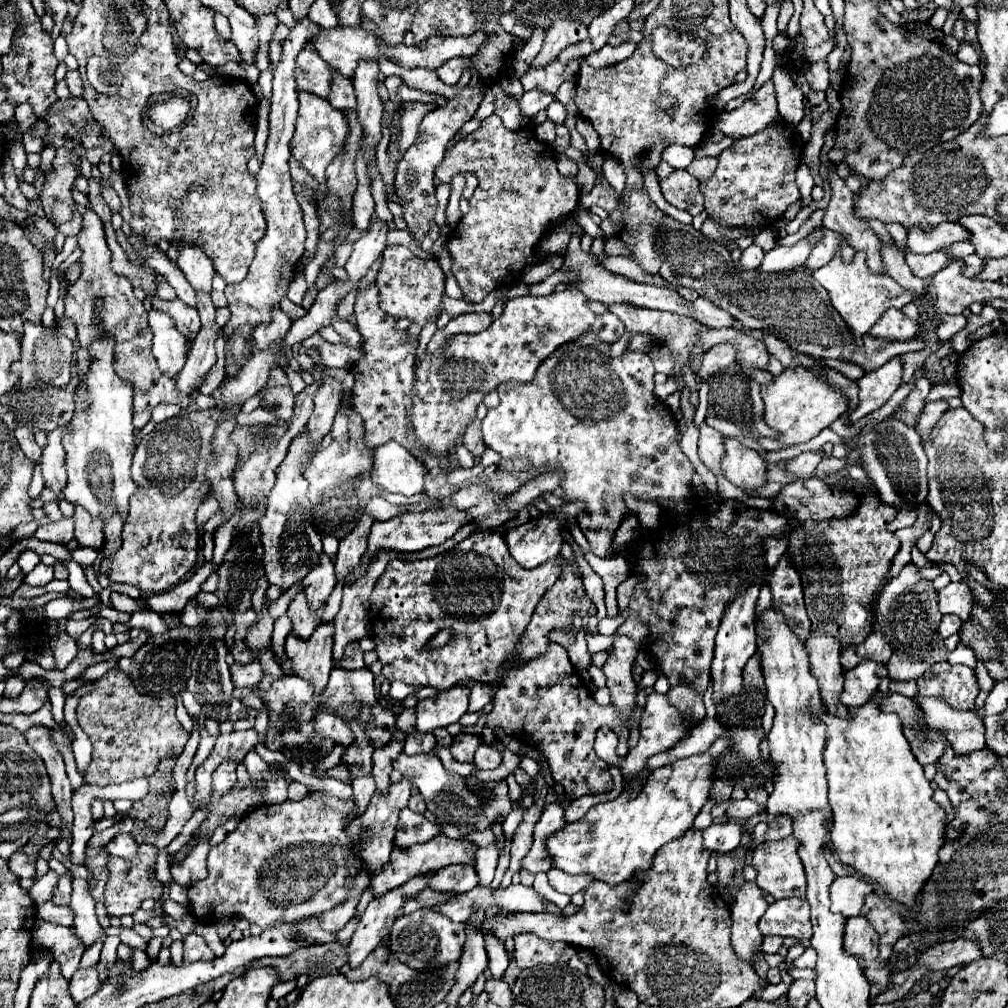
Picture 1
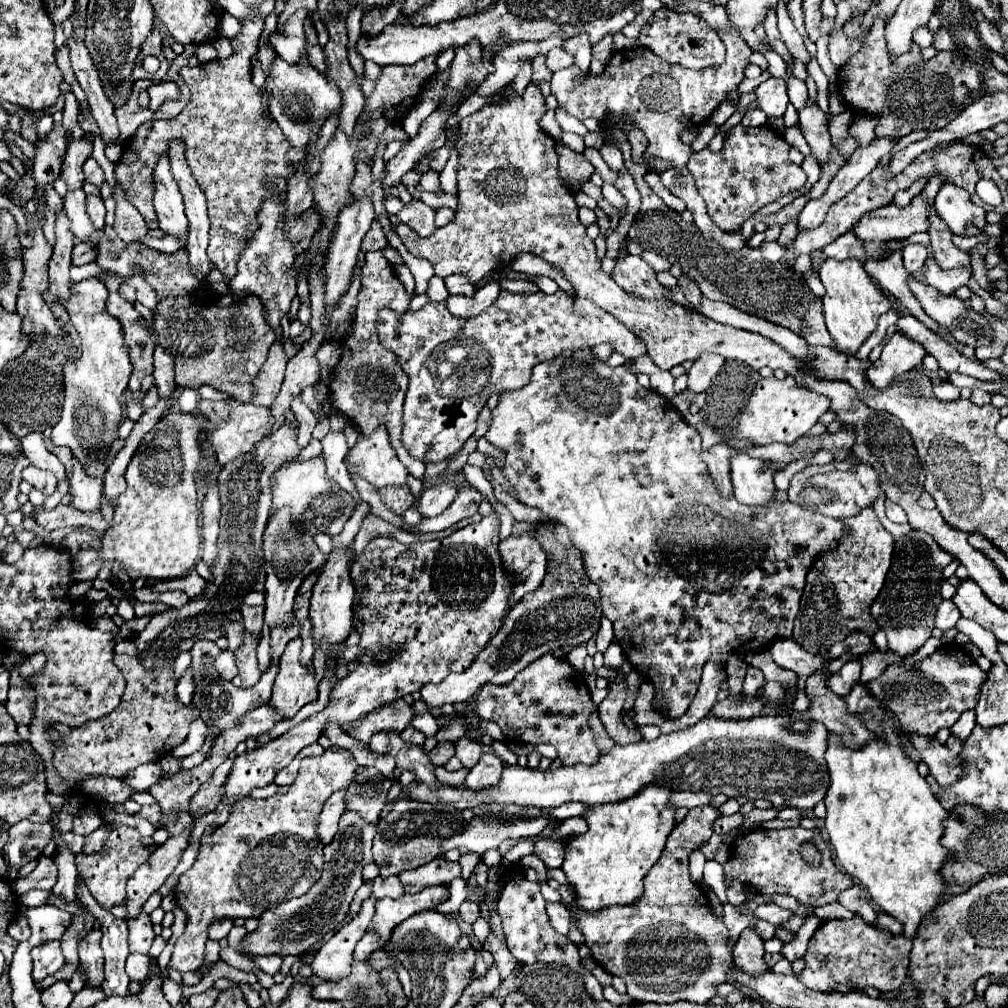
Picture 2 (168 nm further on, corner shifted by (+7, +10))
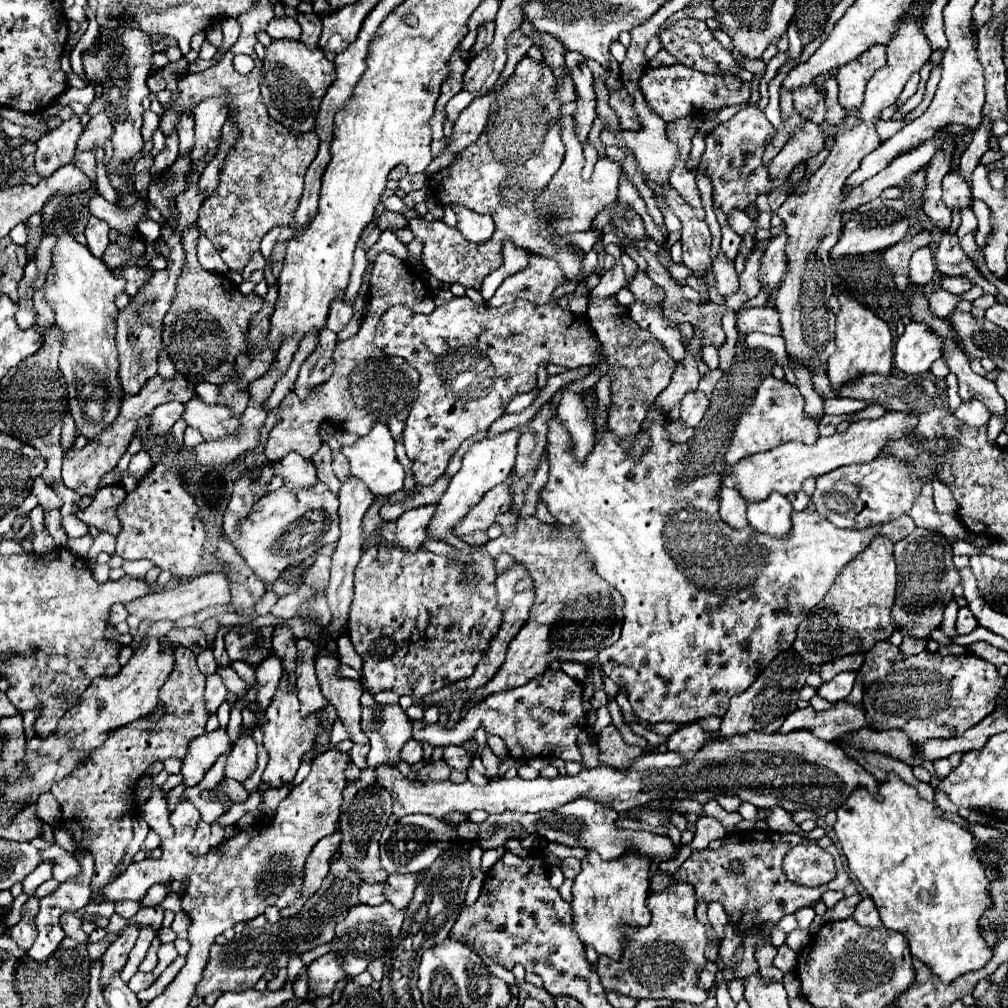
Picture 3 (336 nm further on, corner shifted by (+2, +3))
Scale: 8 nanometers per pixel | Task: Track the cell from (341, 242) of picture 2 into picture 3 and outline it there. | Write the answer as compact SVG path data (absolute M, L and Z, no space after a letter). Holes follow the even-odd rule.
M340 298L340 300L334 300L332 304L330 304L330 312L328 312L328 320L326 320L326 328L330 328L332 332L340 332L346 324L348 324L348 320L352 318L352 306L344 300L344 298Z

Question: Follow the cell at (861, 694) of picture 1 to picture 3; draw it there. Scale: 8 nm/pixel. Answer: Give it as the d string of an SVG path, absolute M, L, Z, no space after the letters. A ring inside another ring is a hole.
M842 672L842 674L838 674L834 680L824 682L824 684L818 688L818 694L820 694L822 698L826 698L828 702L842 700L842 698L846 698L846 696L852 692L854 680L856 680L856 674L854 674L854 672Z

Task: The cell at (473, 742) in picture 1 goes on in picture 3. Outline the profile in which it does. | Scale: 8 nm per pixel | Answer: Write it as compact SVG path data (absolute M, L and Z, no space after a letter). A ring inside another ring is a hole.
M444 758L440 760L432 760L430 764L426 764L420 772L418 772L420 780L448 780L450 778L450 766L446 764Z

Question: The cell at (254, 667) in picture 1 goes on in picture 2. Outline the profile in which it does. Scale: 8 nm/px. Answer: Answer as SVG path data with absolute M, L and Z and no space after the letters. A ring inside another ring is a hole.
M223 651L223 653L213 661L213 669L217 671L217 677L219 677L219 679L231 681L231 679L237 675L237 665L235 665L233 651Z

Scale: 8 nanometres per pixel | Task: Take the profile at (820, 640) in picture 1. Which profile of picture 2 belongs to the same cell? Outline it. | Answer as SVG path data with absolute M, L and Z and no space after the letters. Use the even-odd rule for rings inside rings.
M825 669L813 673L807 679L807 693L813 699L813 703L803 715L797 717L805 721L813 719L823 723L833 735L841 735L841 739L845 739L845 747L865 747L865 743L873 739L873 733L865 729L855 715L847 713L845 701L827 689L825 679Z

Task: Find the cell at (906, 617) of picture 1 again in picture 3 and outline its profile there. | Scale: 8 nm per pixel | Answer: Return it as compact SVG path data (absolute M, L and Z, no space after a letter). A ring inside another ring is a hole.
M916 528L910 536L894 544L894 558L898 564L898 588L892 606L892 620L902 634L914 634L918 636L916 640L928 640L932 630L940 626L942 612L954 598L952 590L960 580L960 574L952 564L952 546L942 534Z

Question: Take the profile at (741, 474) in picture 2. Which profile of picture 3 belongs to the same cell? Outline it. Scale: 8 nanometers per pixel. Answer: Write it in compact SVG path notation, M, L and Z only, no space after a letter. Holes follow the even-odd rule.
M772 492L766 500L760 502L748 502L748 522L754 530L784 538L790 530L790 514L792 504L786 496Z

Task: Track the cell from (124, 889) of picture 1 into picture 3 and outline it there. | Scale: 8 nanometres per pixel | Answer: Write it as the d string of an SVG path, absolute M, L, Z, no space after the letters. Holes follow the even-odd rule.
M178 646L174 650L174 670L158 692L160 702L164 702L164 716L158 720L144 716L118 730L110 730L106 742L94 748L70 776L56 782L50 790L62 808L74 808L74 840L94 856L94 876L90 884L94 902L104 902L102 888L116 878L118 866L134 836L132 818L138 812L132 800L138 778L158 760L184 758L188 744L204 734L206 720L210 718L204 702L204 680L206 676L198 670L196 656L188 648Z

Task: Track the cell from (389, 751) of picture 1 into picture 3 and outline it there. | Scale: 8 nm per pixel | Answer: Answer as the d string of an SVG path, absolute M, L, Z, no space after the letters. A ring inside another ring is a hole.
M372 784L364 790L360 790L346 812L342 812L340 816L340 832L342 832L342 844L340 844L340 852L346 854L346 858L350 858L350 866L354 866L354 870L358 870L358 874L362 874L364 882L386 882L388 874L382 870L380 860L378 860L378 838L382 834L382 830L386 828L386 822L392 814L392 796L386 788Z

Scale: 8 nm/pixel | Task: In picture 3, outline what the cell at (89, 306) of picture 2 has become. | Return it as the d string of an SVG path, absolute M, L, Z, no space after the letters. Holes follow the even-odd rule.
M56 222L46 234L54 234L58 238L52 260L54 260L54 276L56 284L46 284L44 300L56 312L56 326L64 332L64 350L60 354L60 370L64 374L68 394L70 394L70 414L76 424L76 434L86 436L92 442L104 428L108 428L118 412L120 412L120 376L118 376L118 350L116 350L116 316L118 308L114 304L116 296L124 292L124 278L114 276L112 270L106 268L100 258L94 258L90 250L74 240L74 236L64 228L62 222Z

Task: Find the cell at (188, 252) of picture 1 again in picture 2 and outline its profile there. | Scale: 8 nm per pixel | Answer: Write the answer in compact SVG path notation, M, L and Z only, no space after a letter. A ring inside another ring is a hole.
M161 155L161 161L157 161L153 177L155 177L153 207L157 213L159 229L169 235L181 235L181 239L187 239L187 217L183 211L185 205L181 191L171 175L167 155Z

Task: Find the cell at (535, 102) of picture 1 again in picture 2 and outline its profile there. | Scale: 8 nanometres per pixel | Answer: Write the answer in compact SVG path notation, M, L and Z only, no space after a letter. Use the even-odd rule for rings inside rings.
M537 55L537 59L533 59L533 83L539 85L539 89L543 91L543 95L551 95L551 89L549 89L549 81L551 81L551 75L547 65L545 65L545 55Z

